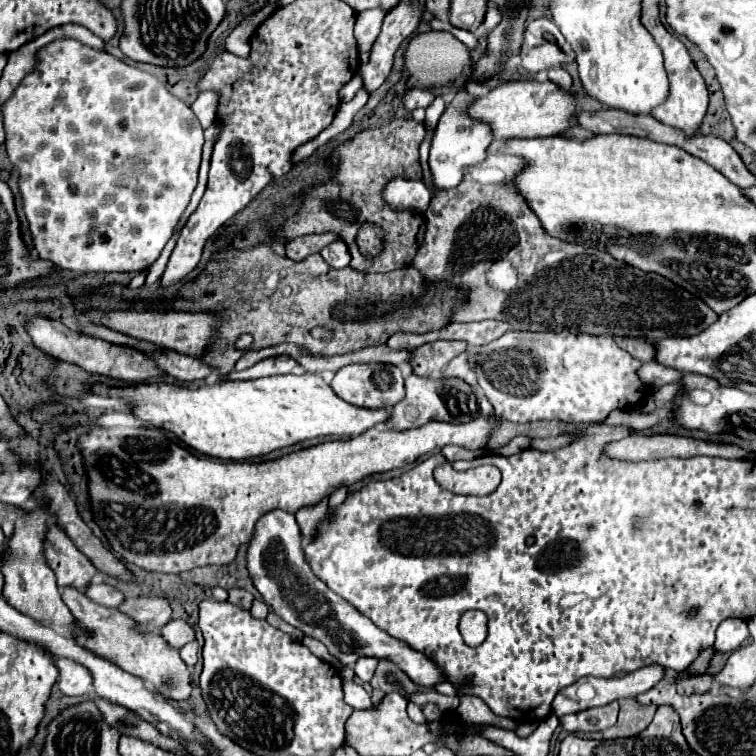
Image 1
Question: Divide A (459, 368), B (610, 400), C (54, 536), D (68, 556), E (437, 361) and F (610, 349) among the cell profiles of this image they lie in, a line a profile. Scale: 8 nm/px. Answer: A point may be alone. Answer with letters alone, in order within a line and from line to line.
A
B F
C D
E

